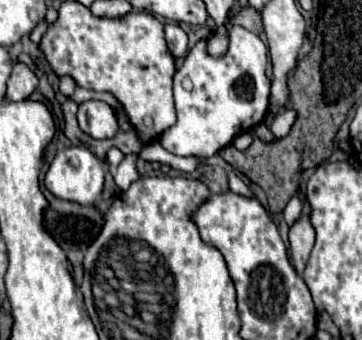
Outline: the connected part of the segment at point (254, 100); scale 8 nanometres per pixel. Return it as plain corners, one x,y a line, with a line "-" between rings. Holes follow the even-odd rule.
242,26
228,28
228,50
218,58
208,52
208,36
200,38
174,76
178,122
162,134
160,144
176,156
194,154
210,158
218,150
230,146
236,136
262,124
270,104
270,78
266,76
266,66
266,44
-
184,80
190,80
192,88
184,88

